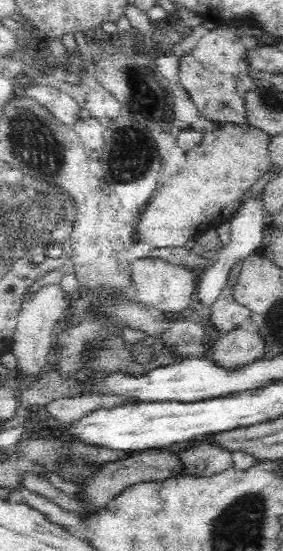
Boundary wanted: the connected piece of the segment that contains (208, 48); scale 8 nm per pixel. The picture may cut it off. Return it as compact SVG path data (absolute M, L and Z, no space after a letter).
M230 25L217 26L212 31L207 31L197 42L197 46L188 54L181 56L179 60L179 85L188 93L192 102L197 106L203 119L219 123L233 123L236 127L250 127L245 115L245 95L248 91L257 89L258 81L250 75L248 69L252 66L247 60L247 47L240 40L237 30Z

